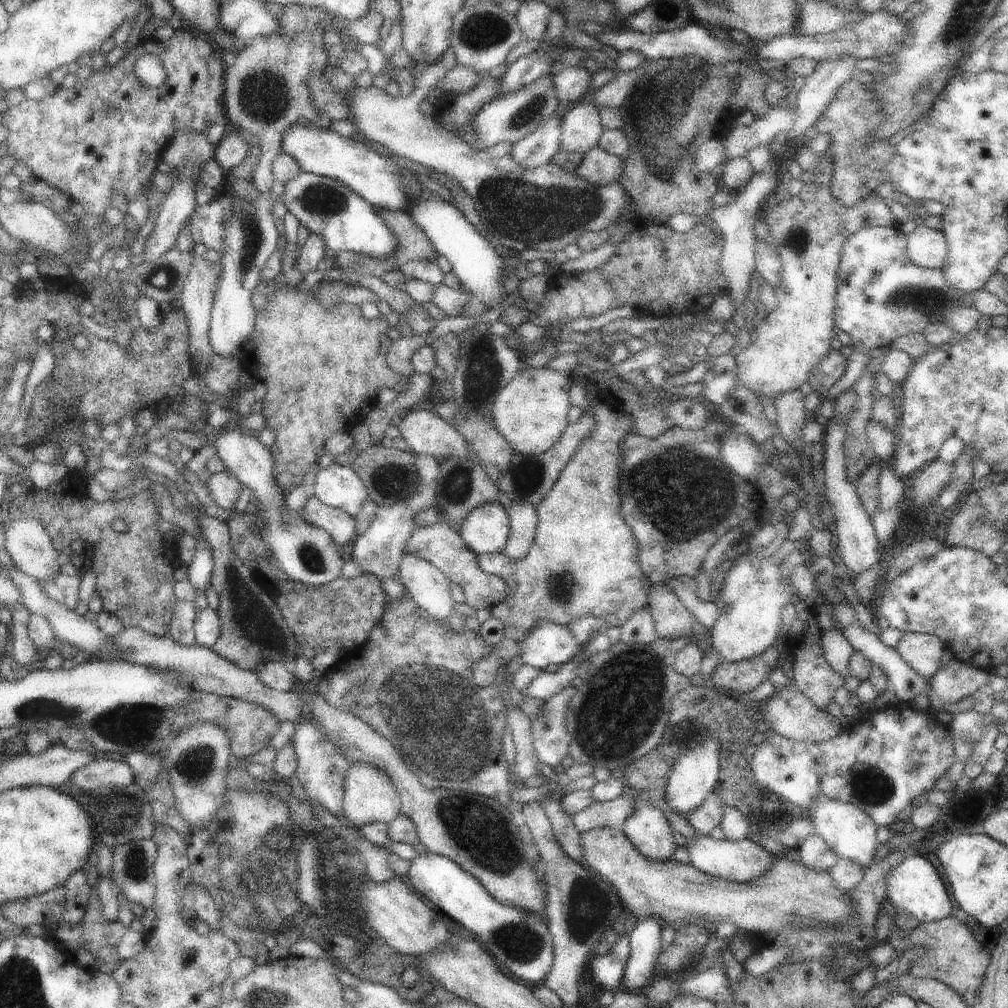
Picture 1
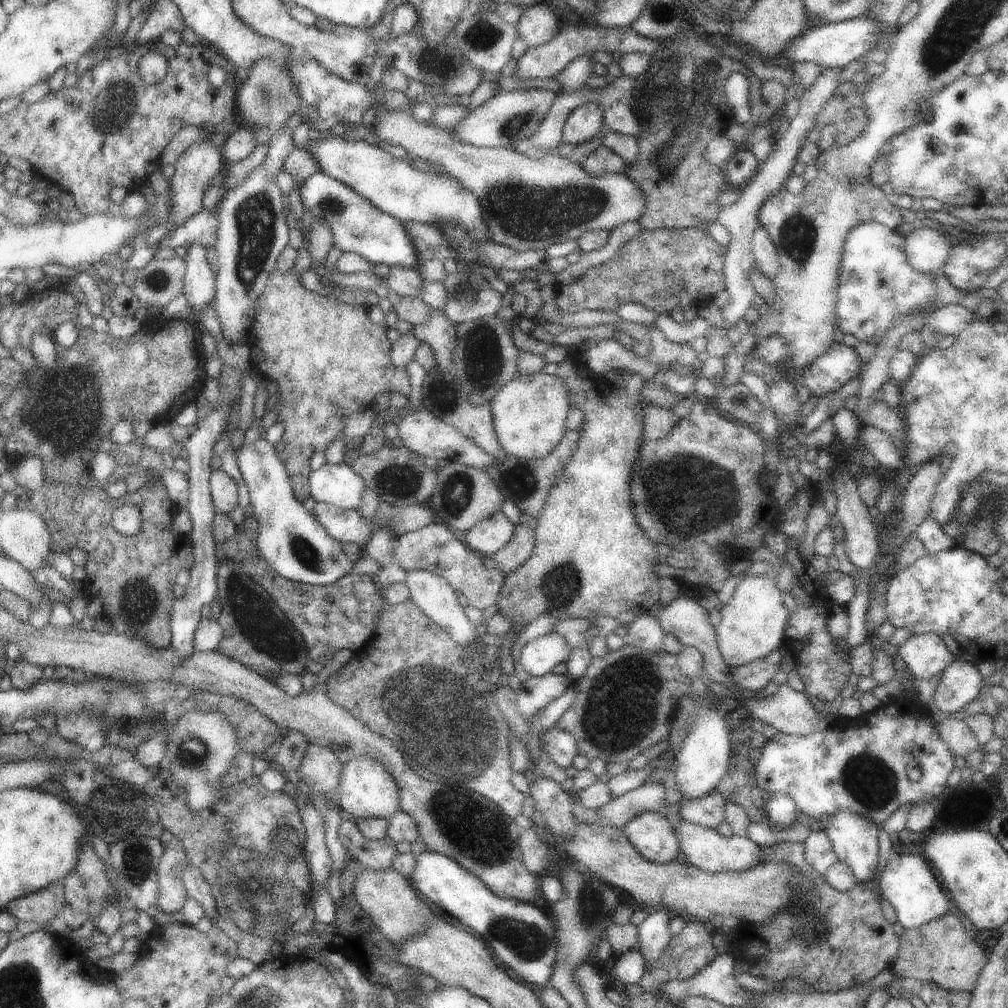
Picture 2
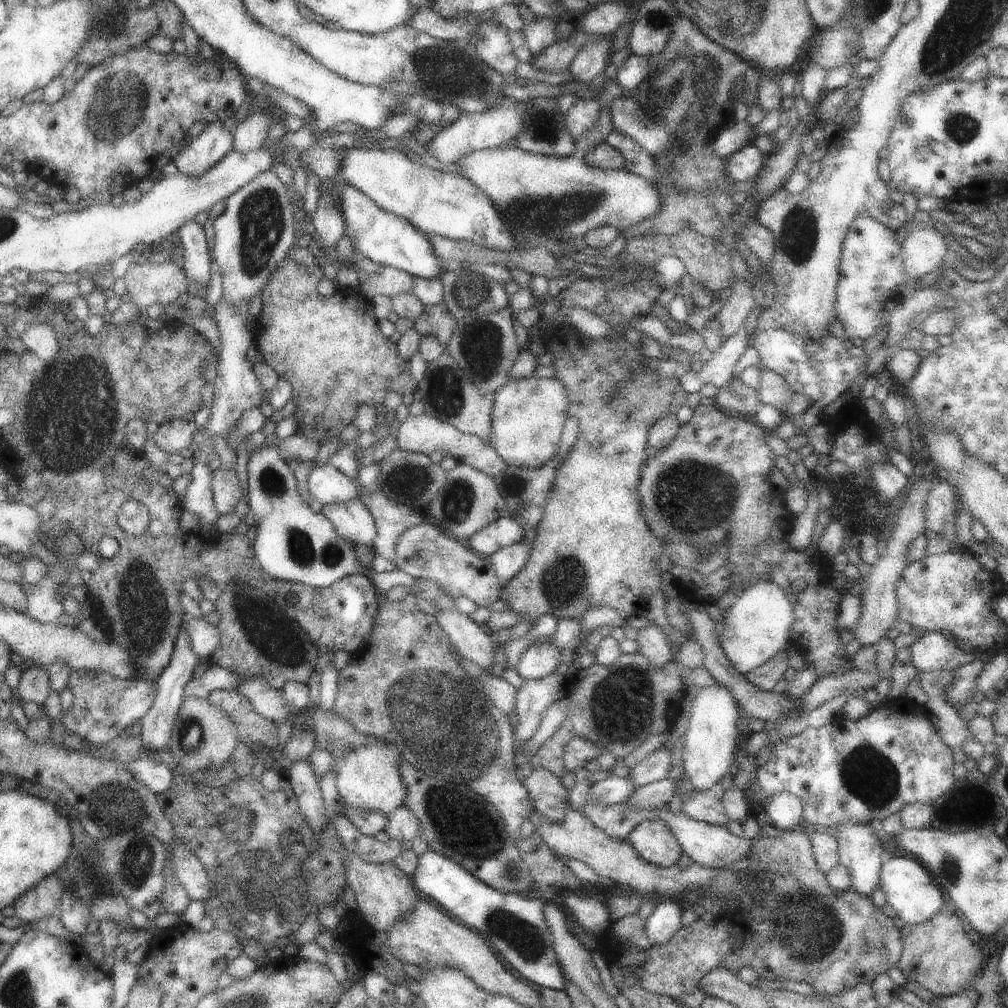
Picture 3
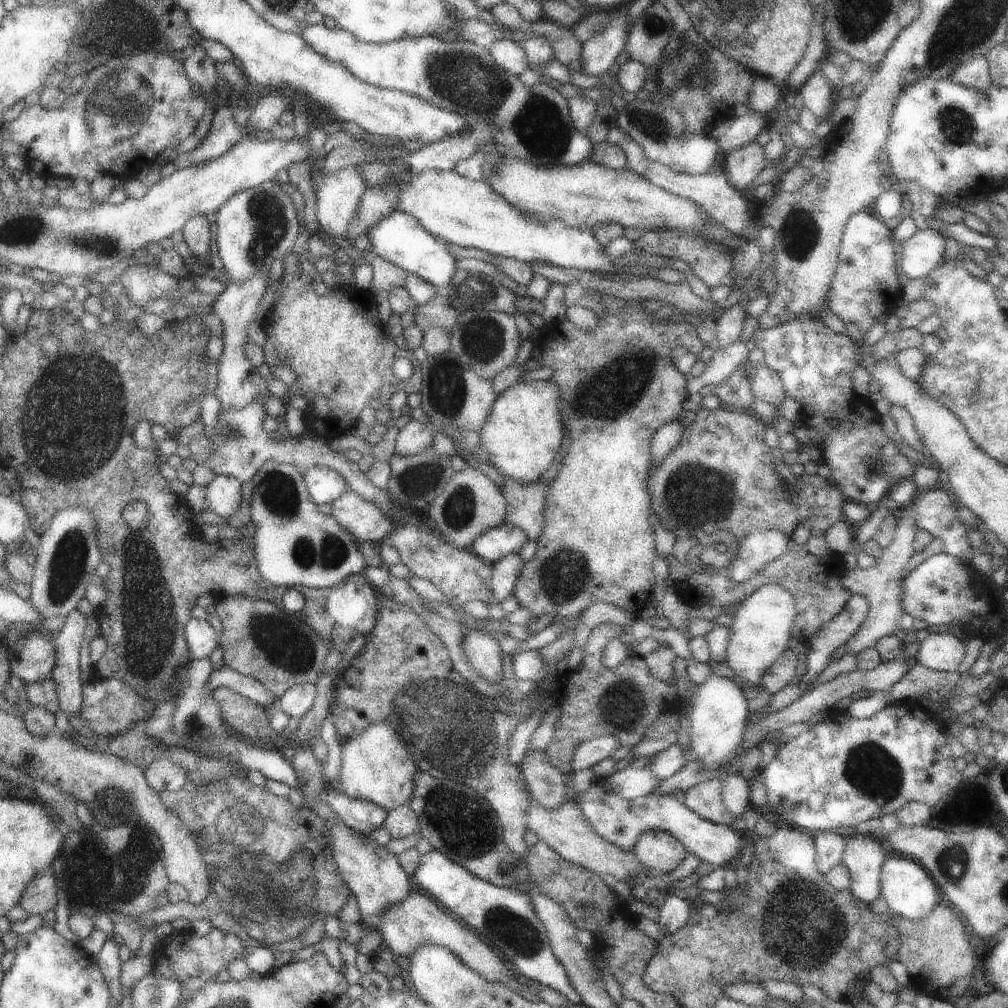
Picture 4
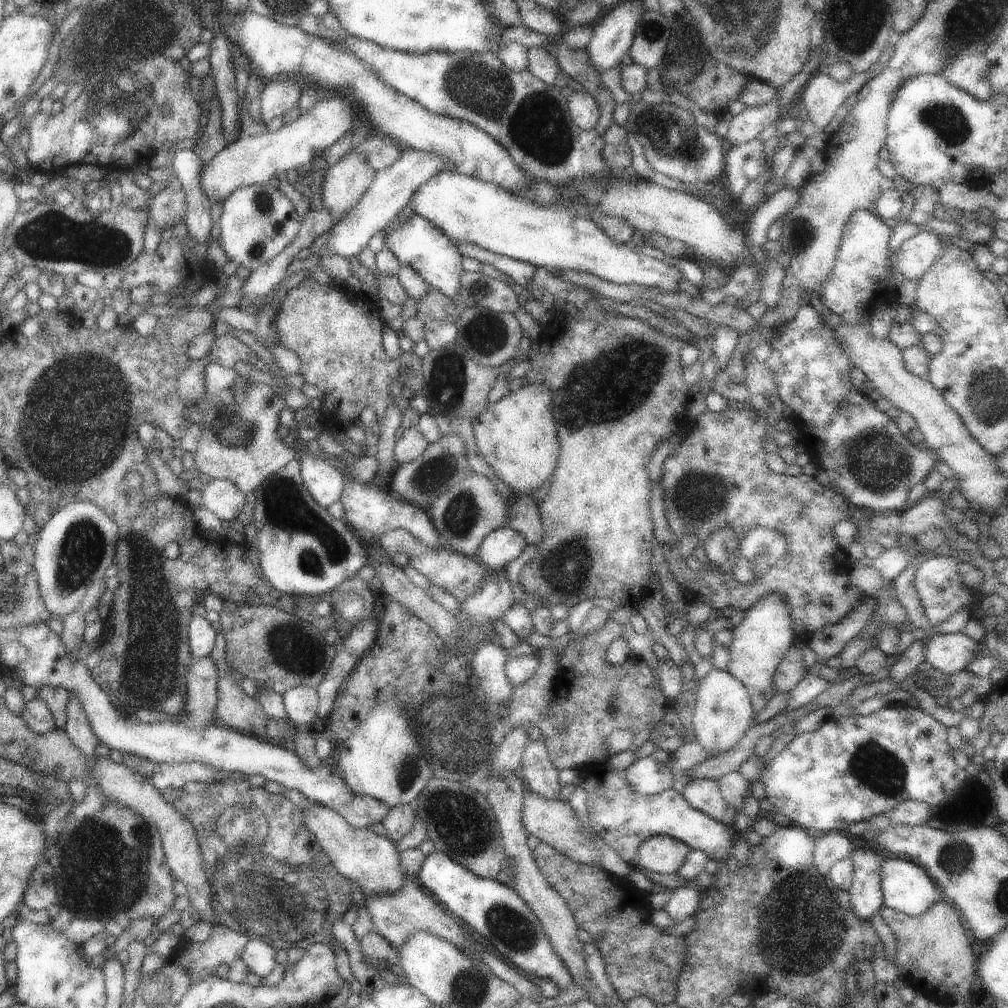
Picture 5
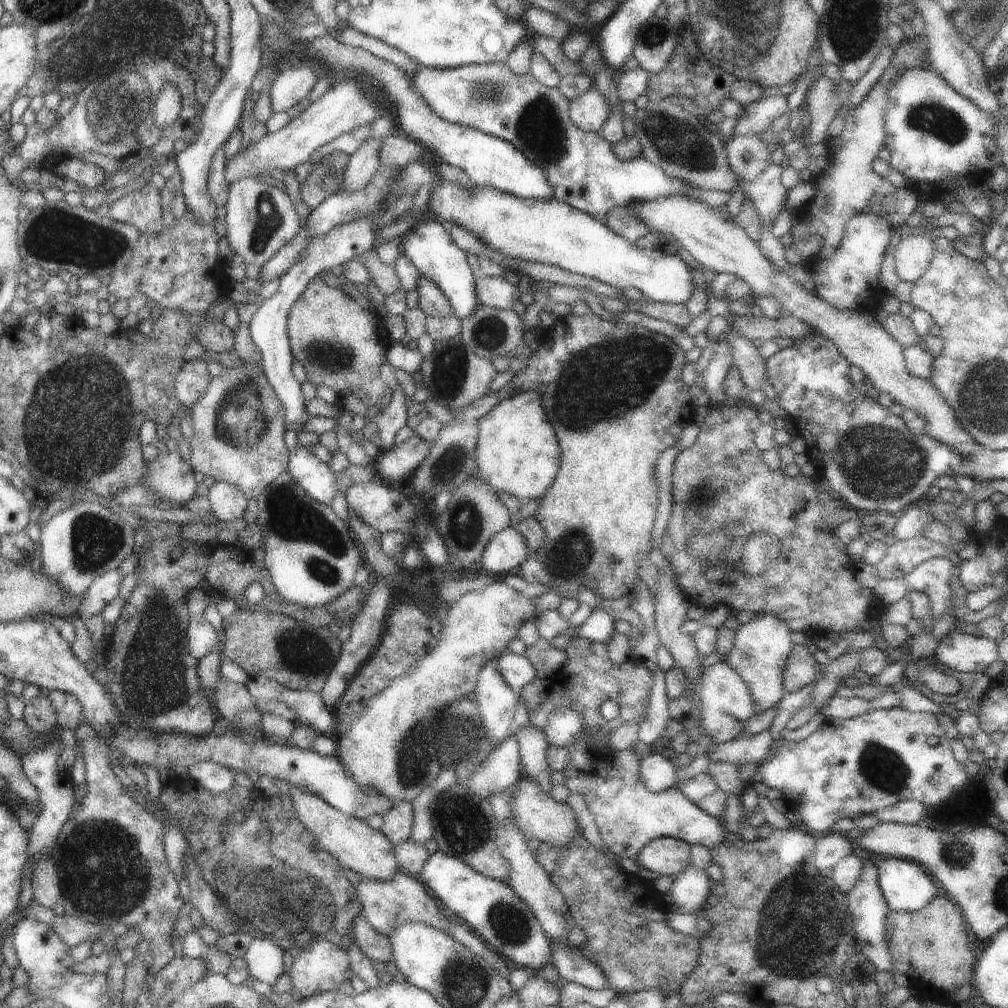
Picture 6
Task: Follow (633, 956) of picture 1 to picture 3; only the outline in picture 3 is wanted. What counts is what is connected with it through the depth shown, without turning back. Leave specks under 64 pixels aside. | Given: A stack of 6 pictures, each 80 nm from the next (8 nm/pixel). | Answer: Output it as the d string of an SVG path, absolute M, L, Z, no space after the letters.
M670 898L658 902L644 924L652 945L666 944L682 928L682 913L686 908L678 899Z

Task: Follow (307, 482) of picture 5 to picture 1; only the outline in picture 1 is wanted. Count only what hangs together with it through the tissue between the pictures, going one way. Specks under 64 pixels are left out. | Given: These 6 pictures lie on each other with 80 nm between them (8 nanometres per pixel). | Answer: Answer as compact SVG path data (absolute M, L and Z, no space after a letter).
M334 463L317 472L315 485L310 490L312 494L316 495L316 498L319 498L320 502L329 507L343 510L355 519L359 515L364 502L370 498L366 484L356 474L356 471L352 470L351 466L342 466Z

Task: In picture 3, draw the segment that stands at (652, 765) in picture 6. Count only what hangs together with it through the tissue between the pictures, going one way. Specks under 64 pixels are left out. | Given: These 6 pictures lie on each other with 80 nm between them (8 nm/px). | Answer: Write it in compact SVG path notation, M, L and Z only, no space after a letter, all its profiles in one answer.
M608 776L608 778L596 782L590 786L588 800L596 800L600 804L621 804L628 796L636 792L634 780L628 776Z

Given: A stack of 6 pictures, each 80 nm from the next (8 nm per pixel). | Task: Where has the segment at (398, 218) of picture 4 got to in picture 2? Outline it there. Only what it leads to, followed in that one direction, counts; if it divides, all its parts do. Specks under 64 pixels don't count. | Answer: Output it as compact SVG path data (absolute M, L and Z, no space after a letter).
M318 171L303 179L300 186L303 208L313 219L331 228L333 246L341 252L353 252L367 258L374 264L402 266L414 269L421 265L418 244L412 240L400 219L386 214L375 203L358 194L352 187Z

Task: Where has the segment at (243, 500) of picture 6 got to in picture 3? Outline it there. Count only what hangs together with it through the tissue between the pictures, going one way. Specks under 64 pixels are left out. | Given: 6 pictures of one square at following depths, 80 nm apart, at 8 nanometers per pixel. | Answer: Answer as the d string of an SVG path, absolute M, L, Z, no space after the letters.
M219 469L212 476L213 502L219 516L231 514L242 498L238 476L232 469Z

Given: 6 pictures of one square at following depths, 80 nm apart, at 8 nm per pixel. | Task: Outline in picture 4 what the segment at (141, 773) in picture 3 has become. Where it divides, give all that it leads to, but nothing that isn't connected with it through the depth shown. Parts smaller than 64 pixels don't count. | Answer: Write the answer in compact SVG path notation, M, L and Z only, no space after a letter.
M166 758L148 764L143 772L148 786L160 794L172 788L183 786L189 780L188 770L183 769L180 764L166 760Z

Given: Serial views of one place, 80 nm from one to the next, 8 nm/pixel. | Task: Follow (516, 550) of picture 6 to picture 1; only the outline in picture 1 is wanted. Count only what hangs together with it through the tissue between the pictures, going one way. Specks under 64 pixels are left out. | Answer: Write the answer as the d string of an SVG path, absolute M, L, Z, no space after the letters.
M497 501L473 508L456 529L477 555L501 553L510 540L511 519L507 508Z

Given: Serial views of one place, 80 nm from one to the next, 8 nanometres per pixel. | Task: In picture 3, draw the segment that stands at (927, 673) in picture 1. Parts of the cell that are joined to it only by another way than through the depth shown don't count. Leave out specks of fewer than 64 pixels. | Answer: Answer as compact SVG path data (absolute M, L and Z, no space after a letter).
M942 632L920 633L920 636L910 646L910 654L913 654L914 668L922 672L953 671L963 662L969 662L971 659L966 657L956 644L946 639Z

